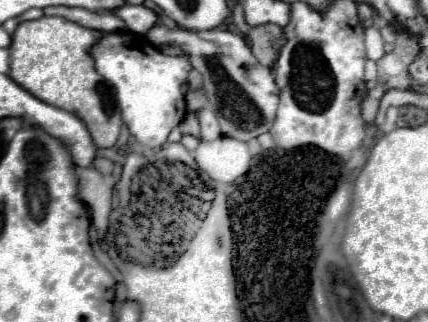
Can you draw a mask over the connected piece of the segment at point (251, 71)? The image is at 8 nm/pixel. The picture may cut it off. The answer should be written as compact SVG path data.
M154 26L148 32L148 40L154 46L178 44L186 54L190 54L192 66L202 74L204 90L208 94L210 106L220 112L222 134L248 142L264 132L270 132L274 116L280 102L280 92L270 70L266 70L250 52L250 46L238 34L228 30L206 30L206 32L186 32L170 30L166 26Z

